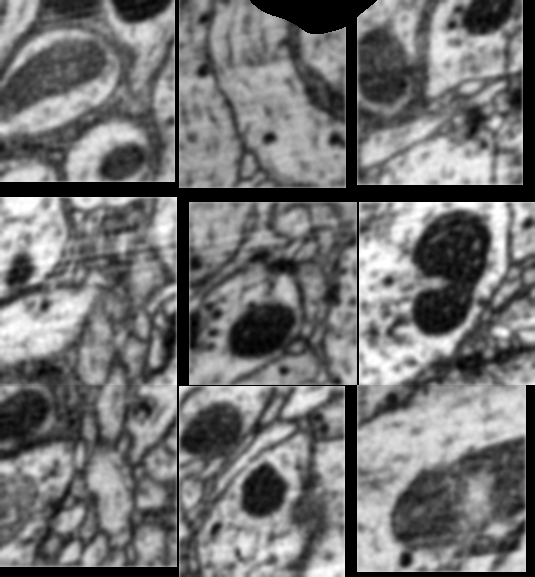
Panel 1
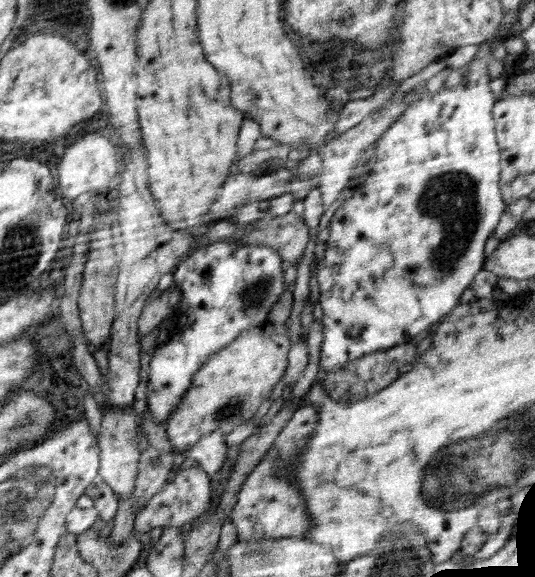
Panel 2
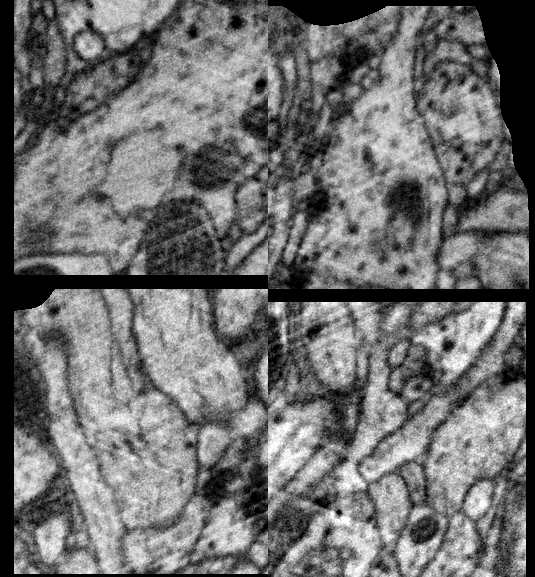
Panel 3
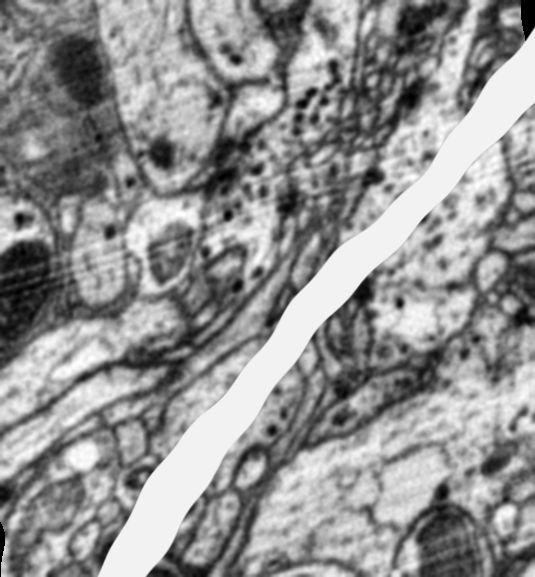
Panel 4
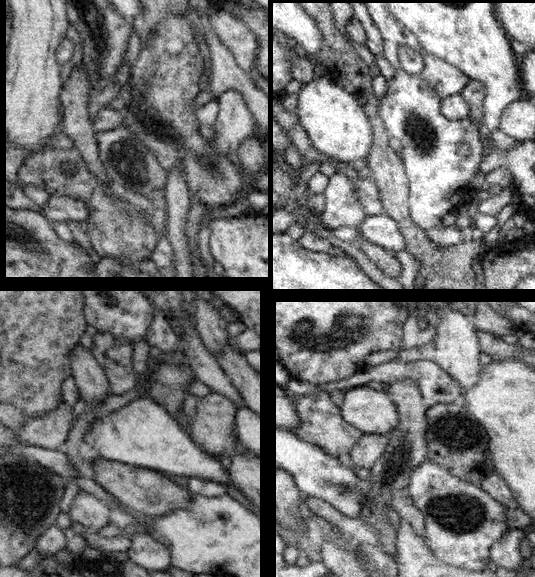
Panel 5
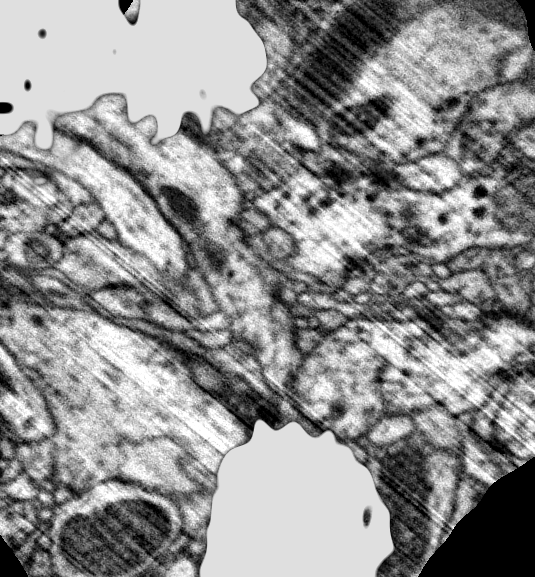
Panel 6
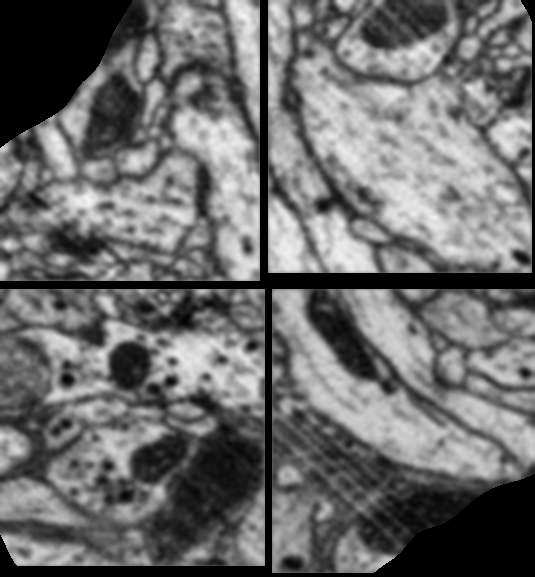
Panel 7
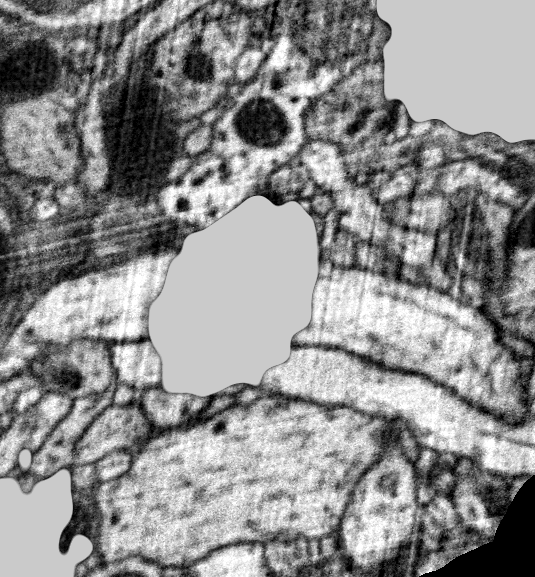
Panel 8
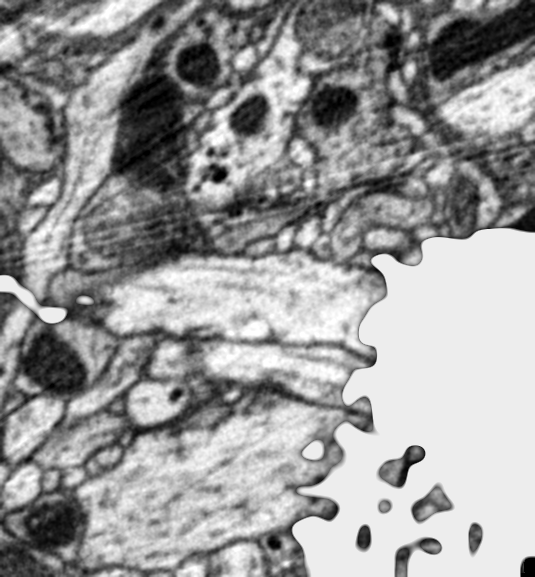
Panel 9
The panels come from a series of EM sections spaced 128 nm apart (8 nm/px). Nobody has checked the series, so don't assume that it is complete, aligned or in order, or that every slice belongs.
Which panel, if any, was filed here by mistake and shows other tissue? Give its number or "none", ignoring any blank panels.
5

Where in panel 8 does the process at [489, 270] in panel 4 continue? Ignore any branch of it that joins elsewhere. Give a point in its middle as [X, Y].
[358, 212]

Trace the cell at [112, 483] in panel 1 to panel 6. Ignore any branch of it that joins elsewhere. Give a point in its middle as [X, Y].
[84, 220]

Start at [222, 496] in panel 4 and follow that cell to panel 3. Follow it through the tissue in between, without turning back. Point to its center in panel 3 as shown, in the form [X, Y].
[456, 561]

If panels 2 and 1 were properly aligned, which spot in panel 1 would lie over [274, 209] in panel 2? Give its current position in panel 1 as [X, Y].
[289, 245]

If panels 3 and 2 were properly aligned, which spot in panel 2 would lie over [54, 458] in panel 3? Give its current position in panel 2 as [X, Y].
[95, 101]

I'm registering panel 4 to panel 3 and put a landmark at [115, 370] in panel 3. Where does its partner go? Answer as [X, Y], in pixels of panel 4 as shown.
[157, 38]

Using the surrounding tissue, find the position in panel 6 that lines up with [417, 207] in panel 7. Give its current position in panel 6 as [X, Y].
[112, 348]

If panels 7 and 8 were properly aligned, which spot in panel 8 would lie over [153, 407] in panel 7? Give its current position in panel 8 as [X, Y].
[223, 123]

